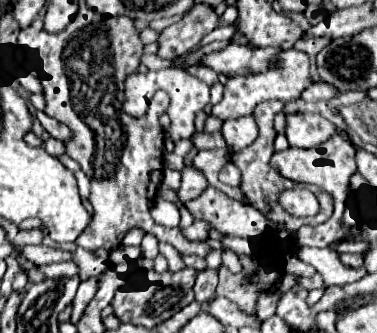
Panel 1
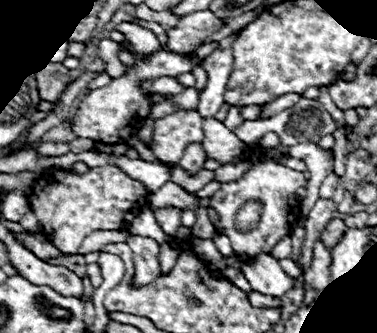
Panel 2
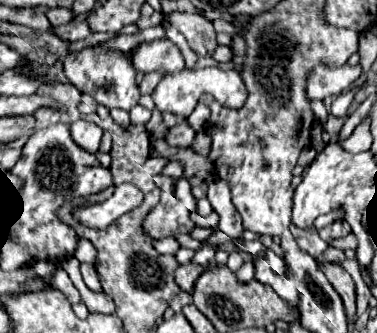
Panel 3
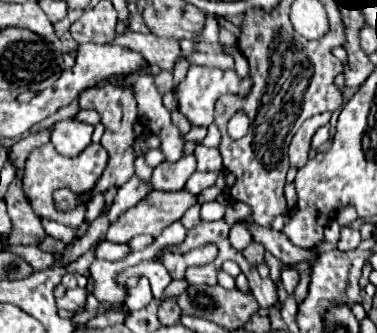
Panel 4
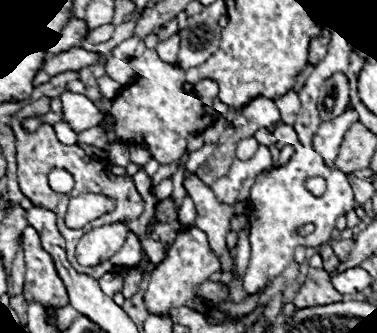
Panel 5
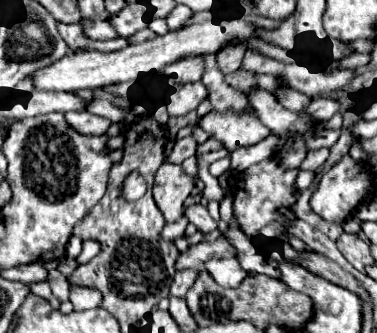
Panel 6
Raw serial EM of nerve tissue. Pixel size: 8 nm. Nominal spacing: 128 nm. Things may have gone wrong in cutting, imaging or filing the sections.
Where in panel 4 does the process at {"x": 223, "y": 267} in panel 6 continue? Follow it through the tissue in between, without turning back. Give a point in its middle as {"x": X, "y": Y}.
{"x": 254, "y": 253}

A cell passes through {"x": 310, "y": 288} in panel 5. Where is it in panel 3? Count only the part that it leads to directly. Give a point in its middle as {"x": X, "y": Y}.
{"x": 201, "y": 35}

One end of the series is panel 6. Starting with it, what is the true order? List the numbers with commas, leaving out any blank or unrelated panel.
6, 3, 1, 4, 2, 5

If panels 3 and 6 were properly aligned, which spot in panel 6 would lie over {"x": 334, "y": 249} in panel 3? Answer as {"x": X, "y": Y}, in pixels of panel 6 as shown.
{"x": 357, "y": 261}

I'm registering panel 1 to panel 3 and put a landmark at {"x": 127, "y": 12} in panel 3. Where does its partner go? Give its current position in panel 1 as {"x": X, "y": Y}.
{"x": 245, "y": 22}

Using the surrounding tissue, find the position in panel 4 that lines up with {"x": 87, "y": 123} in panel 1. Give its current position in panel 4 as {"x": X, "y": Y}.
{"x": 287, "y": 126}

